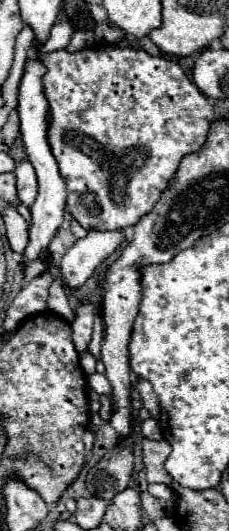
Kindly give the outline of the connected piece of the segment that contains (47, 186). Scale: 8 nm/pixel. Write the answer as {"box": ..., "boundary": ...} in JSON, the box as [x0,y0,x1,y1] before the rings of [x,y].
{"box":[19,60,65,266],"boundary":[[[27,60],[25,64],[25,74],[19,86],[19,118],[21,118],[21,136],[25,142],[25,150],[29,156],[29,162],[37,170],[37,180],[39,180],[39,194],[35,204],[31,206],[31,226],[29,226],[29,244],[23,252],[23,266],[29,266],[33,260],[37,260],[51,244],[55,232],[63,224],[65,216],[65,182],[59,174],[57,162],[51,154],[49,142],[47,142],[47,124],[49,124],[49,104],[43,96],[43,86],[41,86],[41,76],[45,74],[45,66],[41,60]]]}

